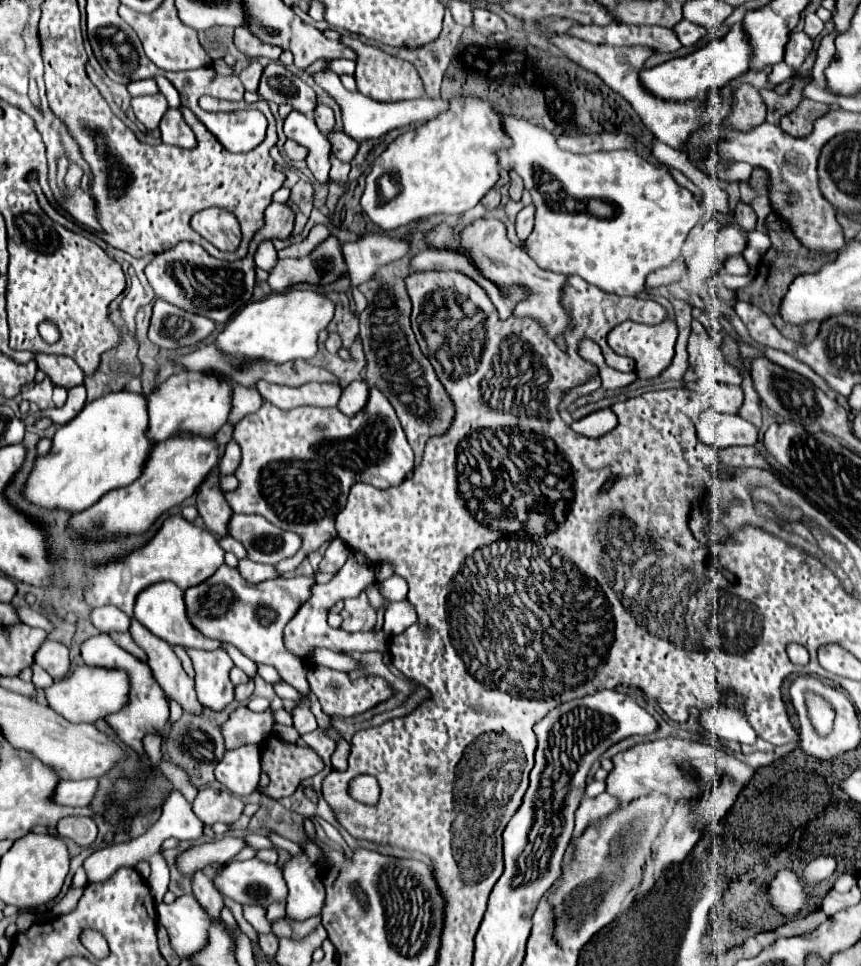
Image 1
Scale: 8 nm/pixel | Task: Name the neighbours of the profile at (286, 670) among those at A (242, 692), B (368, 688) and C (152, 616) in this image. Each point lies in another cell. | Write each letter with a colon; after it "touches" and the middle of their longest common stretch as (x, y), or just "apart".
A: apart
B: touches (307, 680)
C: touches (193, 624)

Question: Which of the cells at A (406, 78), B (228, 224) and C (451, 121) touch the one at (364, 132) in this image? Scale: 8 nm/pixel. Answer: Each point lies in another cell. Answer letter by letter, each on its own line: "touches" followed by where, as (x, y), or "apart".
A: touches (388, 101)
B: apart
C: touches (439, 114)

